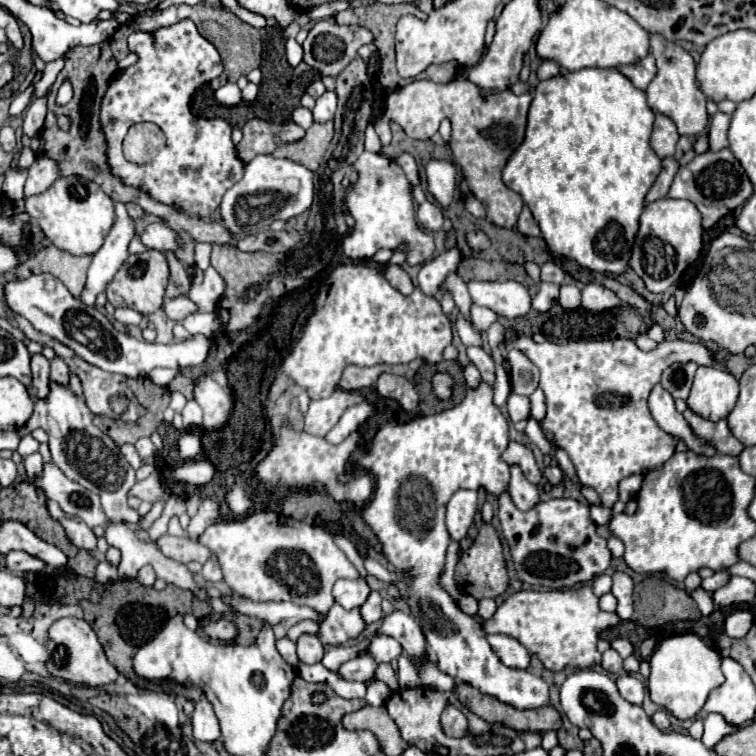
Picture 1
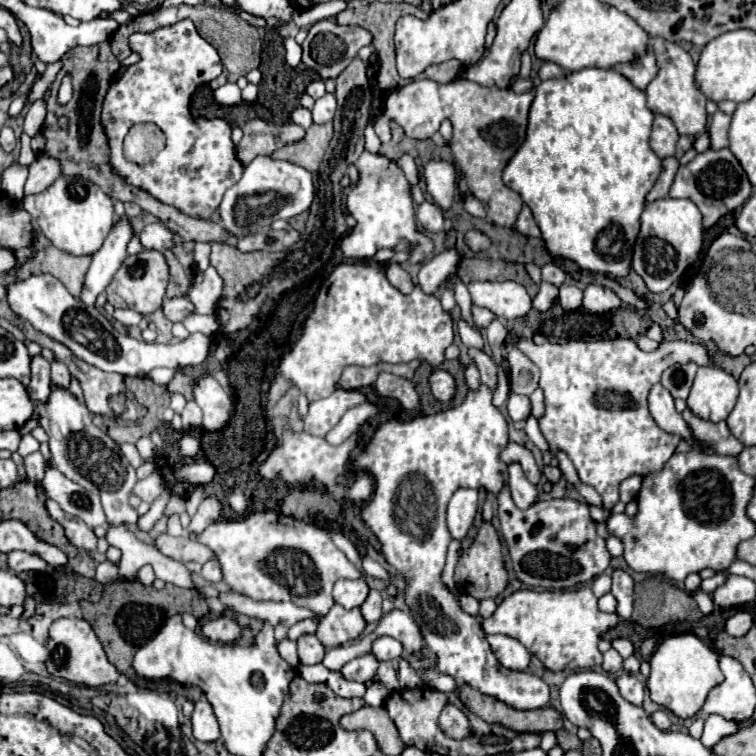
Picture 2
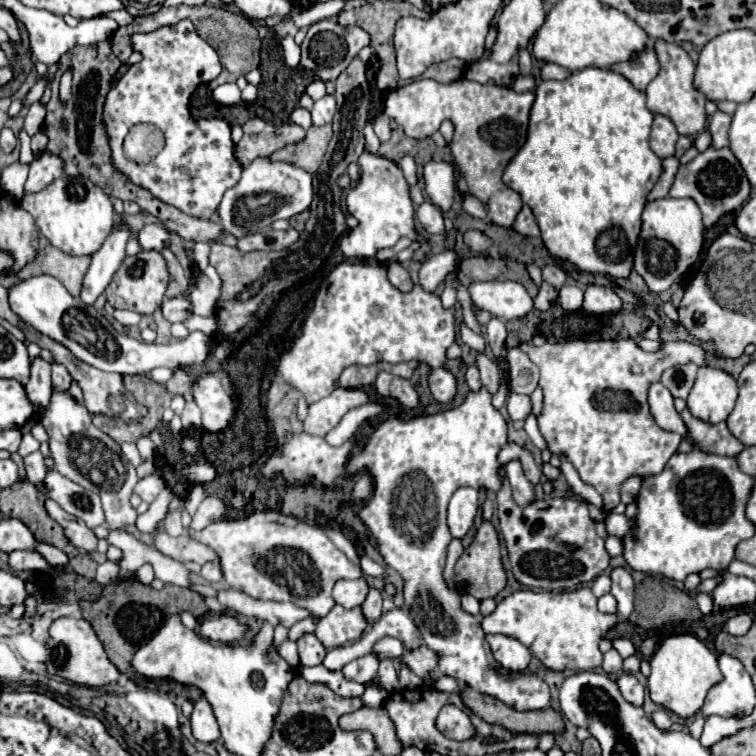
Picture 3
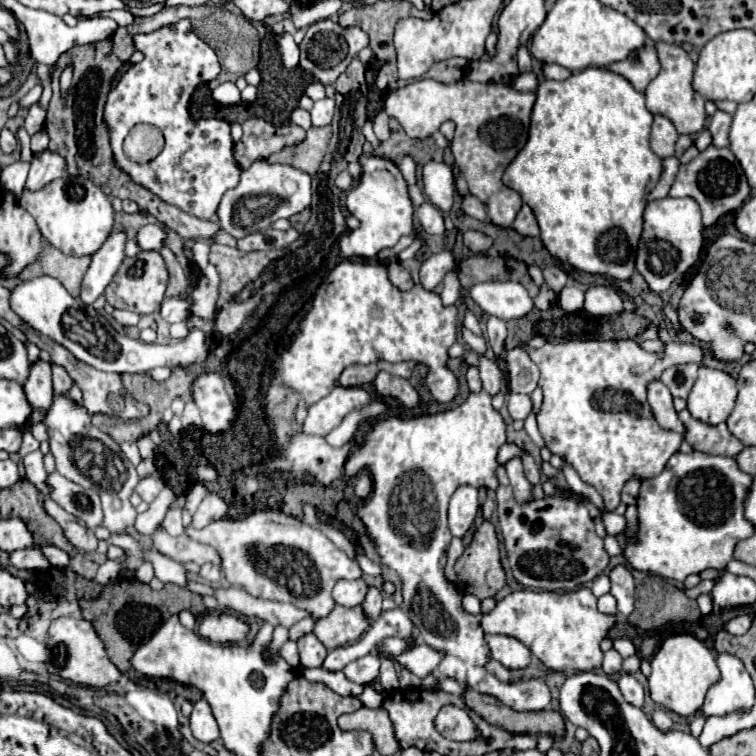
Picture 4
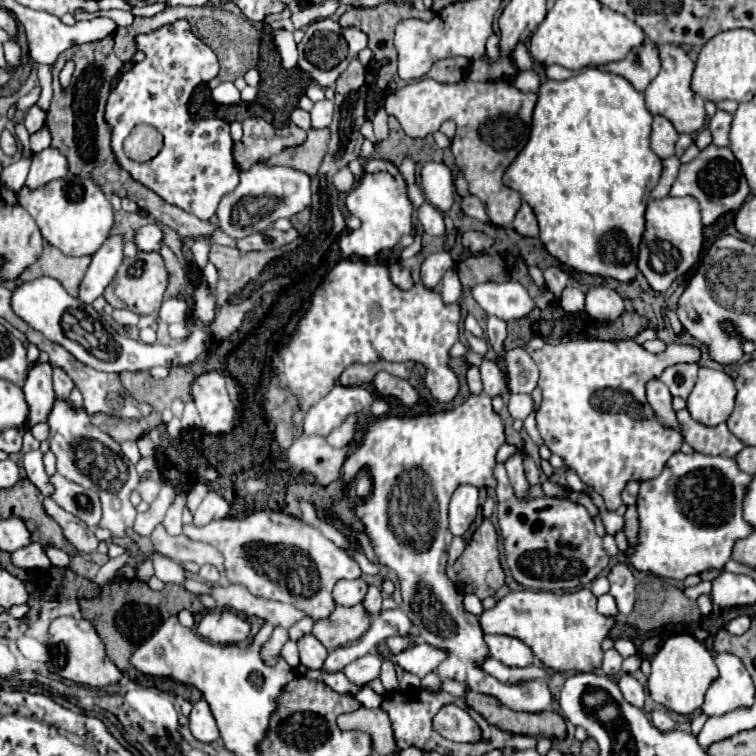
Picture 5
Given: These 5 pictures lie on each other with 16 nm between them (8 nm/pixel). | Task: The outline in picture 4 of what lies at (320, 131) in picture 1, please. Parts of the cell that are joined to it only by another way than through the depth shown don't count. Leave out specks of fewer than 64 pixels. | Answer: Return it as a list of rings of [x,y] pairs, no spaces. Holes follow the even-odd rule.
[[[330,126],[328,128],[310,128],[308,136],[302,144],[280,150],[276,156],[270,156],[268,162],[270,164],[288,164],[288,166],[294,166],[294,168],[304,170],[310,176],[314,176],[326,154],[330,136],[332,136]]]

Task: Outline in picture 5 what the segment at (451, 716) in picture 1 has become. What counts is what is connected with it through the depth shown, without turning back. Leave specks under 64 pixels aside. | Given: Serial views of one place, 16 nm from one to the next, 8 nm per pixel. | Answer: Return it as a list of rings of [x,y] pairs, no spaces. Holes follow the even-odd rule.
[[[448,704],[444,708],[440,708],[440,712],[434,716],[432,720],[432,728],[444,736],[446,740],[452,740],[452,742],[480,742],[482,738],[482,732],[480,732],[480,726],[474,722],[474,718],[458,708],[456,704]]]

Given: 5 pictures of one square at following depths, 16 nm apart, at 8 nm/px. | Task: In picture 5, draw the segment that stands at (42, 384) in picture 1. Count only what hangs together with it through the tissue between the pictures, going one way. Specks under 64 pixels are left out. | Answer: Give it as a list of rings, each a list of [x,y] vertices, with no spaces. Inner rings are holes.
[[[48,362],[38,364],[28,372],[28,378],[22,386],[26,404],[30,408],[26,424],[32,428],[38,422],[46,422],[48,412],[52,412],[52,404],[56,400],[52,388],[52,366]]]

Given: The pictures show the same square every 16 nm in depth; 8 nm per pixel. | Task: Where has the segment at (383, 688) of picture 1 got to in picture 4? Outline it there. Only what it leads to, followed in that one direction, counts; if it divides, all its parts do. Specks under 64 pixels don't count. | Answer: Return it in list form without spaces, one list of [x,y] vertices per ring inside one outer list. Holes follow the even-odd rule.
[[[364,686],[364,690],[362,690],[356,698],[358,698],[358,700],[362,702],[362,706],[366,706],[366,708],[380,708],[384,696],[386,696],[386,692],[376,692],[372,686]]]

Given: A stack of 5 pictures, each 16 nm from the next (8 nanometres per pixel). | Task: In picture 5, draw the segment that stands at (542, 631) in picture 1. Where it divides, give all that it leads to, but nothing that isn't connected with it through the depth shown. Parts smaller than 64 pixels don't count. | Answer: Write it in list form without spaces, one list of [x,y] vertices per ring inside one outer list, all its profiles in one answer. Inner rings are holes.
[[[588,588],[564,594],[520,590],[506,594],[494,608],[484,610],[480,626],[484,634],[520,638],[534,650],[534,656],[540,658],[544,666],[556,672],[592,672],[602,664],[602,640],[614,626],[614,618],[598,614],[596,596]]]

